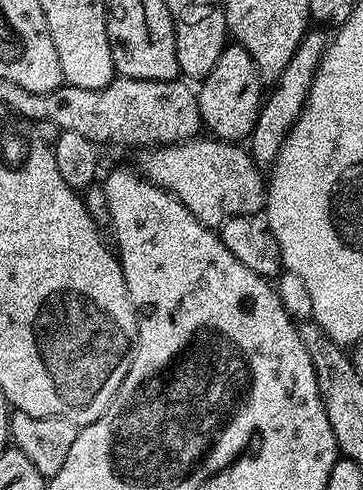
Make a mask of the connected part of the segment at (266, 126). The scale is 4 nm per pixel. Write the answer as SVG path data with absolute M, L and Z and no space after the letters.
M321 30L306 32L304 38L299 42L295 54L291 54L291 62L287 62L283 74L279 74L279 78L272 85L273 93L270 96L268 93L264 97L261 112L257 115L257 121L253 127L253 135L247 140L248 151L257 165L272 165L279 154L285 135L292 130L293 124L299 118L313 85L313 66L317 62L317 56L320 56L321 42L324 39Z

